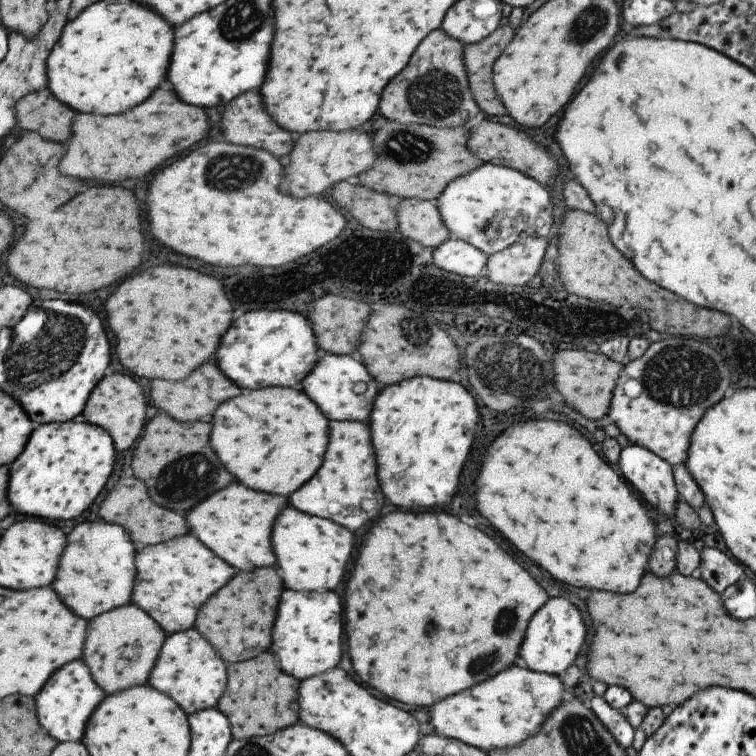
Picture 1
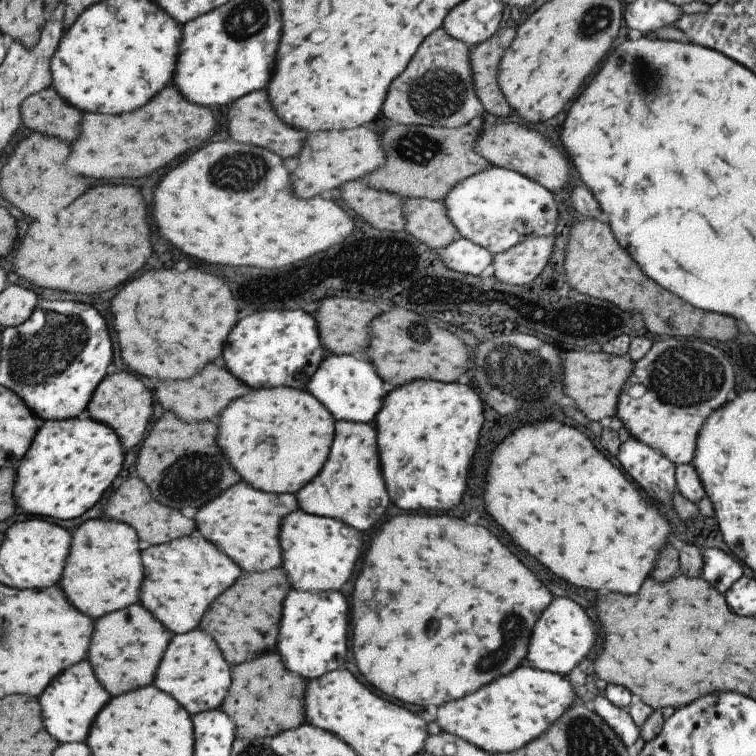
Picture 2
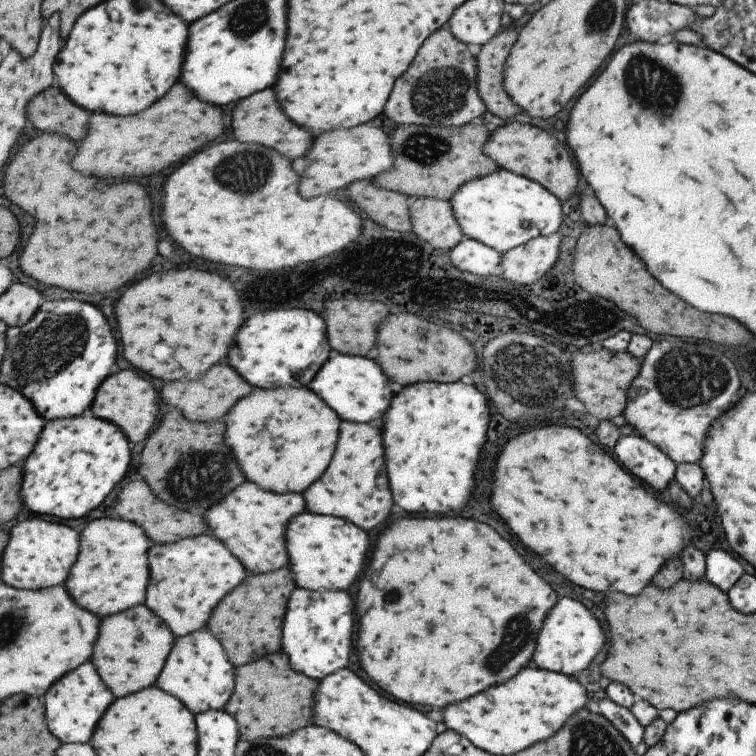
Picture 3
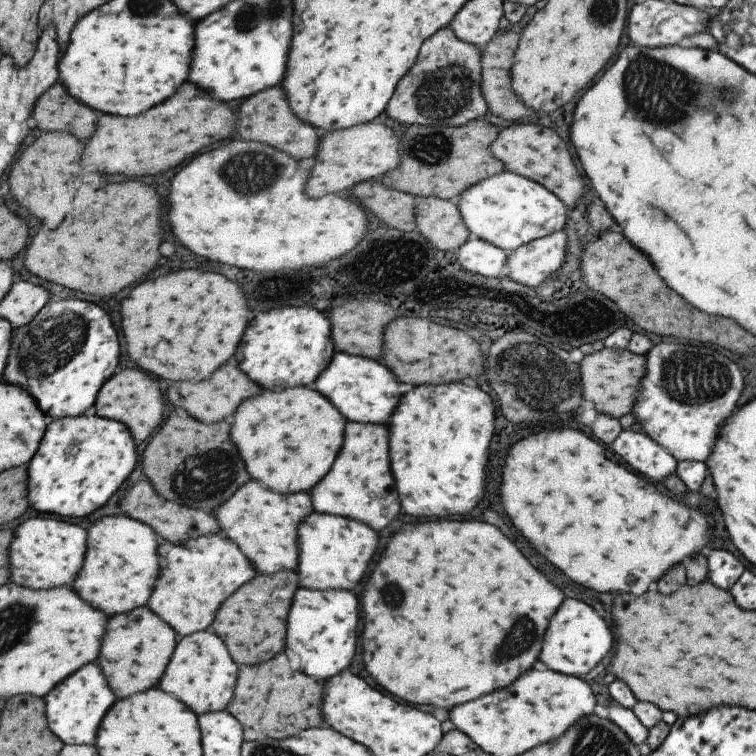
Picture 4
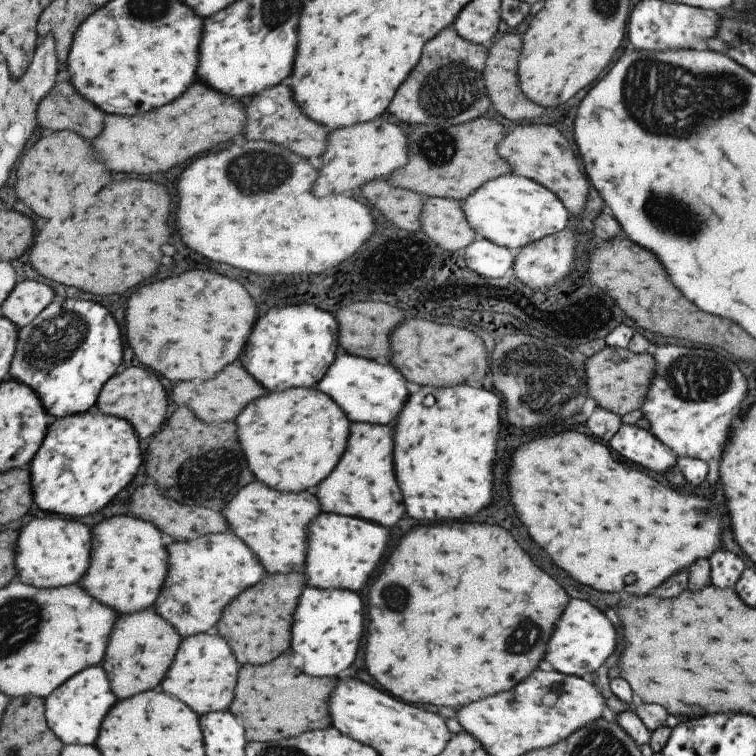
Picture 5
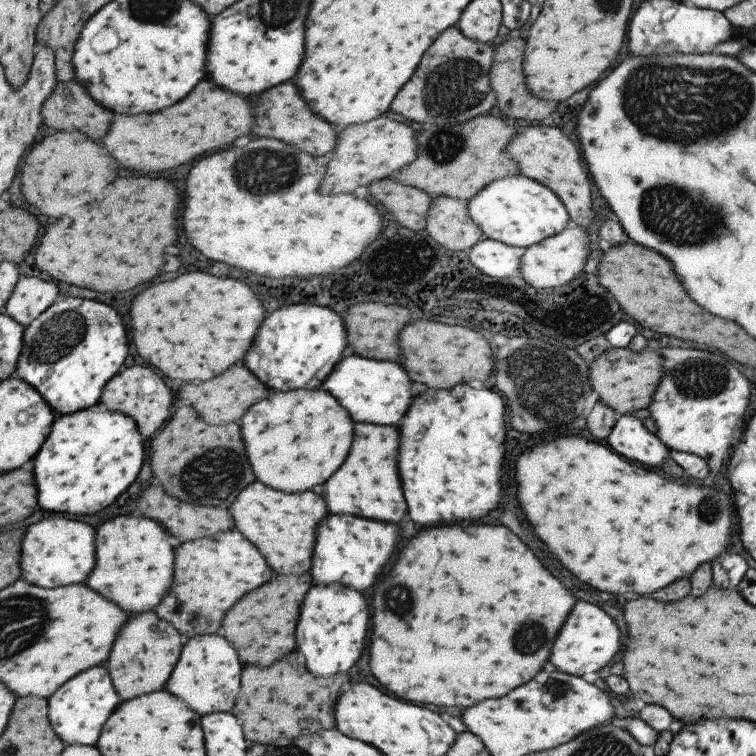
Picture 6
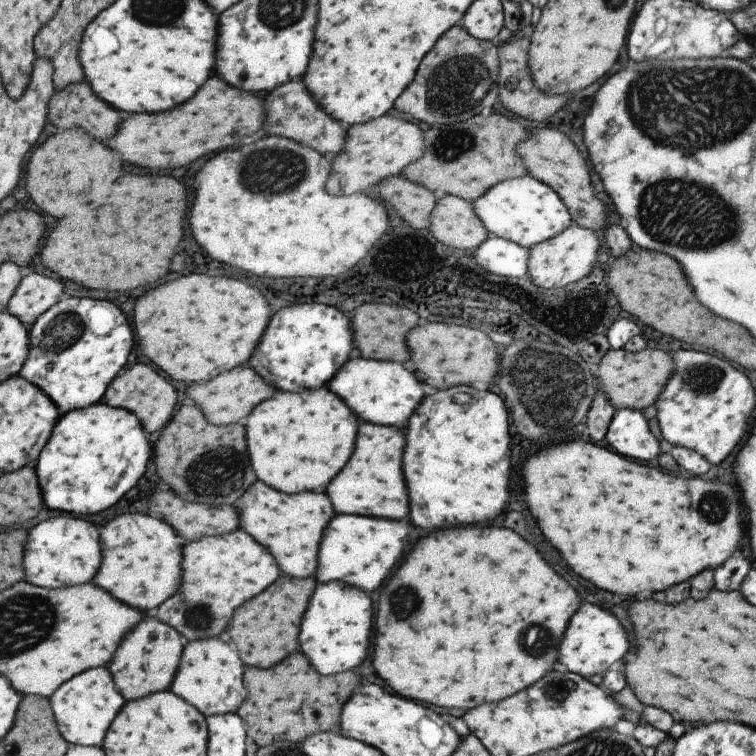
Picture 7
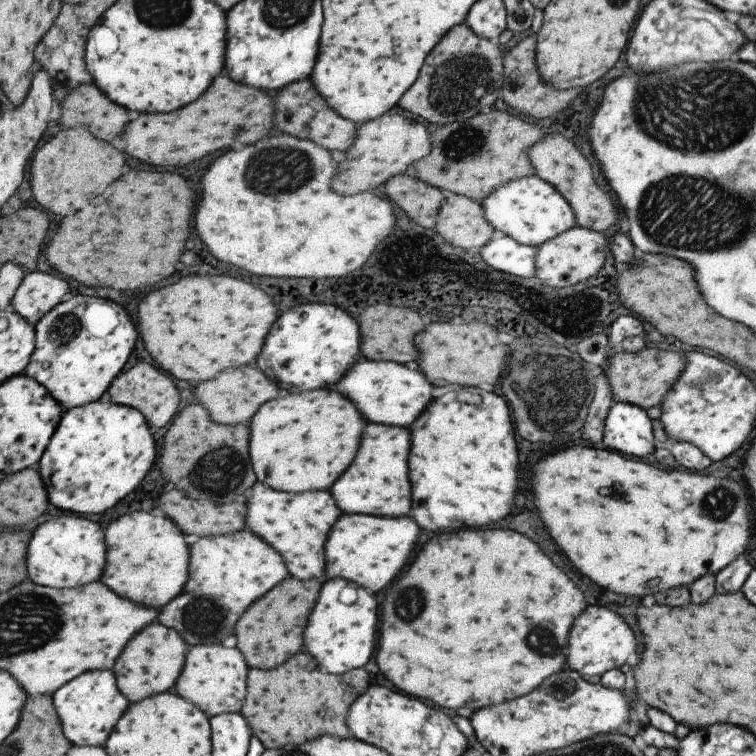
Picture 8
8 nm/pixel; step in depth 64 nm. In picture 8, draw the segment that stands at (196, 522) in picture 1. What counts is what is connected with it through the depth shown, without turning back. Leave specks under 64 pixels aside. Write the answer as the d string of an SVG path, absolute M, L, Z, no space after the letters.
M254 482L242 494L245 500L245 528L259 536L265 544L269 544L283 560L290 577L299 580L318 580L324 582L325 552L323 546L327 534L339 517L339 510L335 506L329 491L305 491L302 493L286 493L276 491L262 482Z

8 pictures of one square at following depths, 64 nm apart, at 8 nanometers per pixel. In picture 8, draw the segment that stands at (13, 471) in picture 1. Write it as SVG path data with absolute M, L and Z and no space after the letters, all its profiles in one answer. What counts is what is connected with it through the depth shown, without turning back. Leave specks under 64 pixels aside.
M97 400L65 411L36 465L55 508L73 514L101 514L127 496L153 464L153 430L131 406Z

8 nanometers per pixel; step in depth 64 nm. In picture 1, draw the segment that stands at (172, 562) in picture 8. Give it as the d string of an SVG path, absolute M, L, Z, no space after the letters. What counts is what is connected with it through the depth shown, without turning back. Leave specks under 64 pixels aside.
M101 519L99 522L81 522L66 534L65 546L49 587L75 616L83 620L127 604L136 573L133 546L121 526L105 524Z

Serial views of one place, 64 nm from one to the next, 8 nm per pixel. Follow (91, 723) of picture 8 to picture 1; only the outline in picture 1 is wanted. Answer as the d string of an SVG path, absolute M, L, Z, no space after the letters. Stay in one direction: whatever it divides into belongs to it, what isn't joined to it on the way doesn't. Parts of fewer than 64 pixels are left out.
M73 660L71 664L65 664L57 672L53 672L53 676L49 676L49 680L45 681L33 697L36 719L40 727L58 743L79 741L89 715L105 695L91 680L85 664L81 660Z

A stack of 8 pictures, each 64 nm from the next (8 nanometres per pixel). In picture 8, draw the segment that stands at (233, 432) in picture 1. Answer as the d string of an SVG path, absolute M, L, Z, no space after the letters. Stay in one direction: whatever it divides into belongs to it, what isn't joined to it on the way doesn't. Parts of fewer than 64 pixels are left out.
M332 387L301 394L281 390L249 418L249 462L257 480L276 491L327 491L353 460L363 418Z

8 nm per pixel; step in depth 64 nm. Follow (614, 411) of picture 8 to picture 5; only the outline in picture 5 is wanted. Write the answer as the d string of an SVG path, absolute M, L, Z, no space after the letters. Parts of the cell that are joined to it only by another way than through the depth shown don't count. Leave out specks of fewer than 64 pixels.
M624 425L608 440L613 454L643 470L664 474L676 464L676 456L649 431Z

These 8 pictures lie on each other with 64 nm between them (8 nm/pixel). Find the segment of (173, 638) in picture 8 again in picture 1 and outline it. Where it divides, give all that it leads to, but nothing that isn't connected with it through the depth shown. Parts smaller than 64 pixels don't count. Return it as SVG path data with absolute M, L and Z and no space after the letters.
M125 604L95 616L87 622L81 658L89 668L91 678L106 695L129 686L147 683L149 671L168 634L141 608Z

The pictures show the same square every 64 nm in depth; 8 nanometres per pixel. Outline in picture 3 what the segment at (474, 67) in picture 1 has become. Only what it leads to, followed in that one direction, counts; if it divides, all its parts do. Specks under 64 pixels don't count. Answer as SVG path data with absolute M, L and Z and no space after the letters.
M510 26L501 28L474 56L477 94L486 110L505 121L521 111L506 95L502 85L504 60L516 38L517 32Z

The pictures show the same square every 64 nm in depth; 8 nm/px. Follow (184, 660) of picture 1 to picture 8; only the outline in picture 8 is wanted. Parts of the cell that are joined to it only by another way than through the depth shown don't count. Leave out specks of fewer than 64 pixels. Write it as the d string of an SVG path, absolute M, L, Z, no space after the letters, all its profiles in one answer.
M195 644L188 647L173 692L199 708L208 718L222 713L240 713L246 694L246 678L247 666L237 648L225 648L221 644Z

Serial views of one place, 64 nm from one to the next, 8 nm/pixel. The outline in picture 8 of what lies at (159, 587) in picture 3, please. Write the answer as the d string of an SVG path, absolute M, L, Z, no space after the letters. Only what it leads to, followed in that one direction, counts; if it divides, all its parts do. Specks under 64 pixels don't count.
M246 528L229 535L199 537L189 546L187 582L181 594L159 610L157 622L165 628L173 628L188 647L209 644L209 640L221 642L231 634L235 620L251 602L279 580L289 577L281 556Z

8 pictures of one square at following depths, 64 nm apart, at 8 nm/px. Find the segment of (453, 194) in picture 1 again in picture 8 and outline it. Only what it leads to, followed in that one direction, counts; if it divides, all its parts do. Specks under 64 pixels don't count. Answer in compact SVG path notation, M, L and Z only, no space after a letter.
M536 174L500 184L479 204L495 234L508 236L522 245L538 247L542 242L575 226L572 210L566 200L553 185L547 184Z

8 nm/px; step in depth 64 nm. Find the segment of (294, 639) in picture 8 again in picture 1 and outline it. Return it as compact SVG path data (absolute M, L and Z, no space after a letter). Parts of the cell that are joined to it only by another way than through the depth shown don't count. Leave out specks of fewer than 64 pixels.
M273 566L239 572L229 582L218 588L196 612L193 628L209 642L217 656L228 664L244 661L249 656L269 648L269 630L275 618L275 606L281 594L279 574Z

